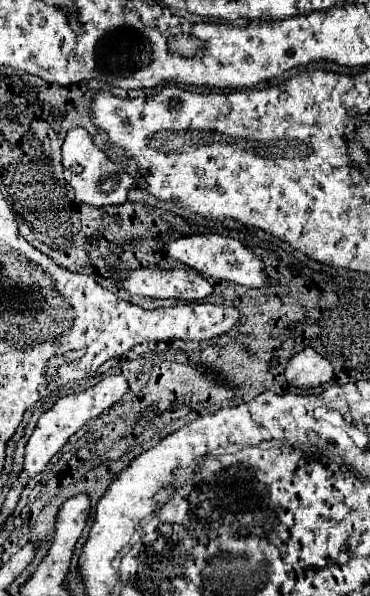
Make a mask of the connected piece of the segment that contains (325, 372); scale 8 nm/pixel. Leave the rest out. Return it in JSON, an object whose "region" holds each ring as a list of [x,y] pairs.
{"region":[[[306,346],[290,358],[286,366],[286,380],[296,388],[322,386],[332,380],[332,366],[324,356],[314,352],[314,348]]]}

